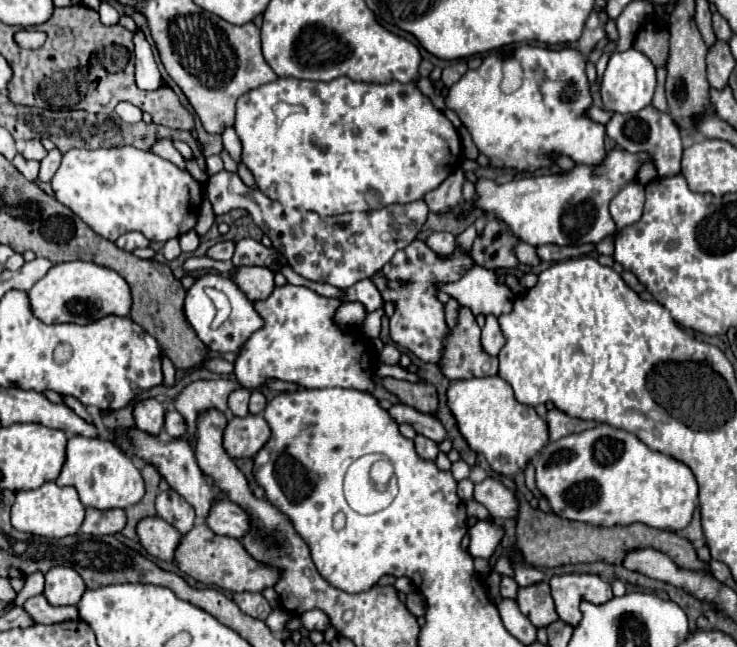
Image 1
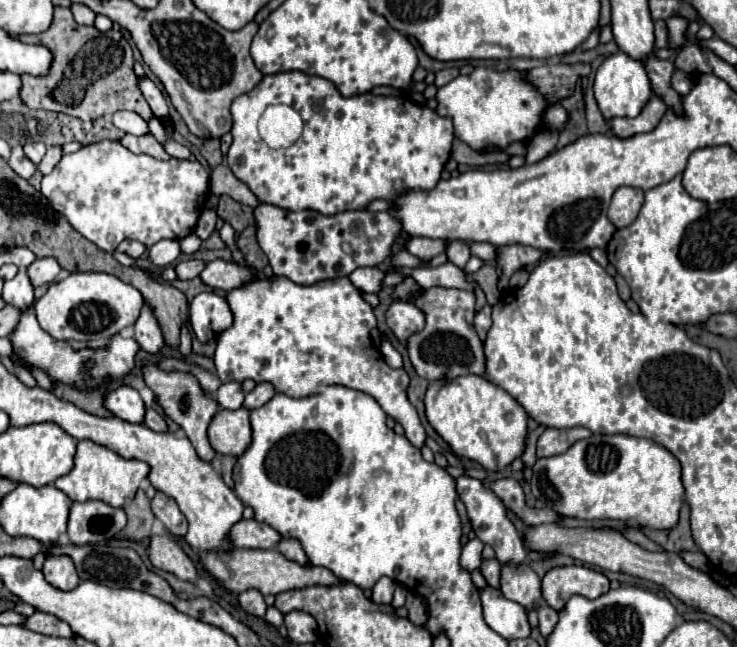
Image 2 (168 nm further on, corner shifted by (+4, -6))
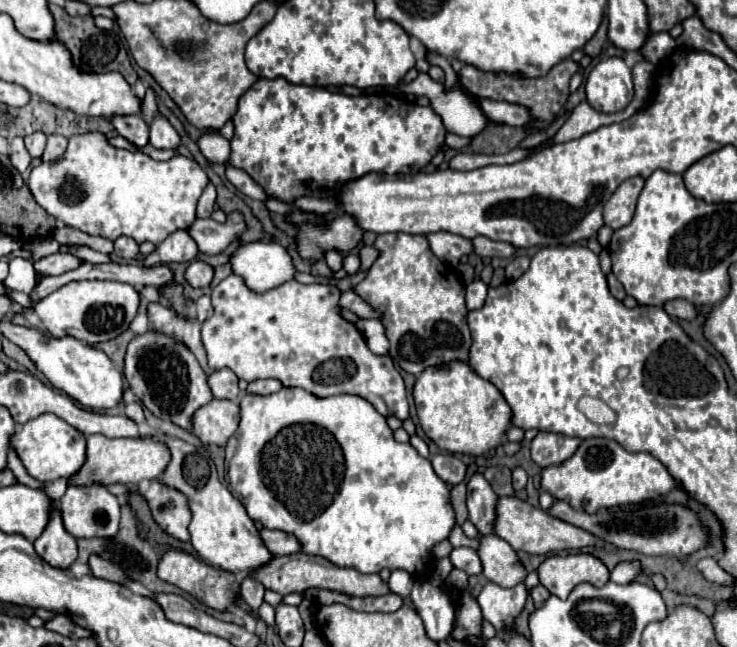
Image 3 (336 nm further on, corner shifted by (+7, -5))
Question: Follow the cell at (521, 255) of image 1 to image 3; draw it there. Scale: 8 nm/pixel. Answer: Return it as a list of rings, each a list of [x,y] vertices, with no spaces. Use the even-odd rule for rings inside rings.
[[[431,233],[427,235],[429,247],[431,251],[443,259],[443,263],[447,263],[449,267],[457,267],[457,261],[461,259],[461,255],[469,255],[473,253],[471,241],[463,239],[461,235],[451,235],[451,233]]]

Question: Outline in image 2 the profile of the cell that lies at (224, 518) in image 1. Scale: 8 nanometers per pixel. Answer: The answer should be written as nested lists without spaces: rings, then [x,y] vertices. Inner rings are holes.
[[[238,520],[228,534],[228,542],[236,548],[274,548],[280,542],[280,534],[268,524],[258,520]]]

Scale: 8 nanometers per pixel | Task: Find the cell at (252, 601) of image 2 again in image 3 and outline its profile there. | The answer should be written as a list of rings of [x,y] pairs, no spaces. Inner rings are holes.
[[[245,577],[241,581],[241,597],[251,611],[259,609],[259,605],[263,603],[263,593],[265,593],[265,587],[255,577]]]

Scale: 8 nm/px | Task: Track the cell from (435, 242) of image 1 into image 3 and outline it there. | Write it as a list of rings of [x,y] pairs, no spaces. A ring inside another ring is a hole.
[[[385,233],[377,235],[373,245],[379,257],[353,291],[381,313],[379,321],[389,339],[389,357],[413,375],[431,365],[445,365],[455,359],[467,361],[471,333],[467,327],[465,285],[457,271],[431,253],[423,235]]]

